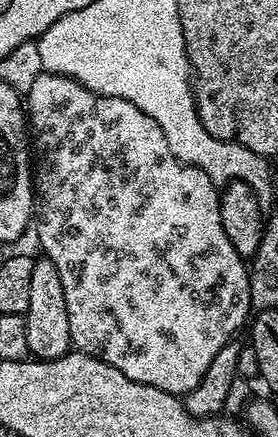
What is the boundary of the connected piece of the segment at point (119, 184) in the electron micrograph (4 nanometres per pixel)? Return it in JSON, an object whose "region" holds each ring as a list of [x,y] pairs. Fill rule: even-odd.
{"region":[[[43,72],[34,79],[26,92],[26,121],[30,126],[31,148],[40,152],[40,158],[34,161],[34,233],[36,229],[36,237],[44,248],[43,256],[58,267],[58,279],[62,279],[62,291],[66,291],[66,315],[70,315],[72,345],[79,352],[88,353],[122,371],[126,379],[158,387],[167,393],[189,393],[198,387],[198,379],[206,375],[206,367],[214,363],[214,355],[218,355],[218,351],[237,336],[236,332],[243,325],[245,328],[254,309],[249,266],[245,258],[234,251],[230,239],[226,239],[226,231],[222,231],[221,190],[206,171],[180,161],[174,151],[170,151],[162,127],[158,127],[150,115],[138,111],[134,103],[117,97],[104,97],[69,77]]]}

